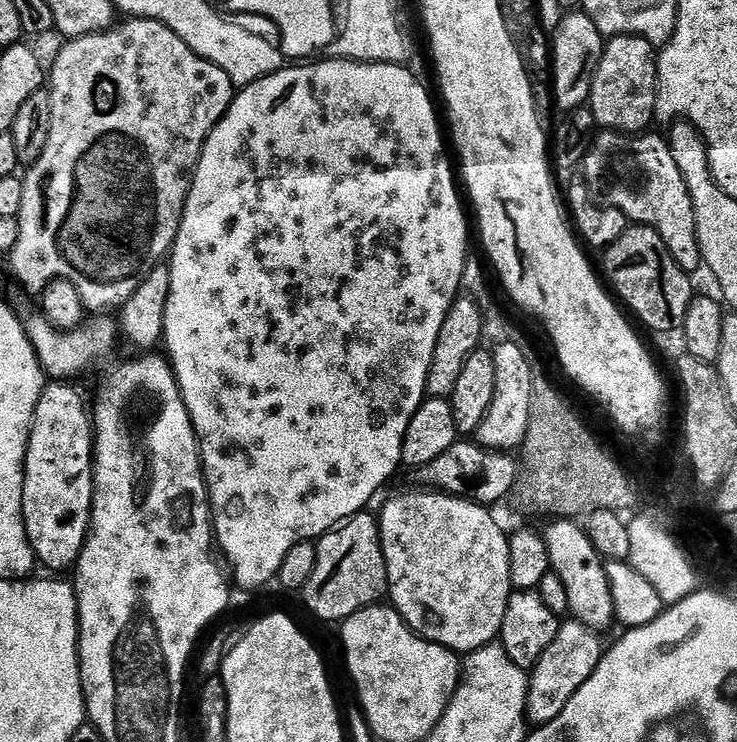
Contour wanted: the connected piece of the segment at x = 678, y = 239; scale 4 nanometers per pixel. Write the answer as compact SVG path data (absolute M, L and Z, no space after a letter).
M617 130L597 131L582 156L583 183L588 185L589 192L599 203L622 210L632 224L645 224L648 228L655 228L656 233L666 242L670 254L674 254L674 262L678 262L684 272L696 274L702 268L702 257L696 237L694 202L690 198L690 190L682 178L682 170L678 170L678 162L674 162L674 154L668 149L667 139L663 135L646 135L648 134L629 134Z

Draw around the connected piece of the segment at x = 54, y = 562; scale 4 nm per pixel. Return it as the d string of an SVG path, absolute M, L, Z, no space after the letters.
M45 383L44 392L32 419L28 453L24 459L22 510L28 540L36 551L37 561L48 568L71 569L80 559L92 522L92 462L94 459L94 416L90 404L72 384Z

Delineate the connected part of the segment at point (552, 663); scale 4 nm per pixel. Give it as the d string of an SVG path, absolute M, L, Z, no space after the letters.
M568 618L561 623L554 642L546 649L546 654L538 658L535 668L531 669L528 681L528 718L533 725L549 724L566 710L566 702L578 694L578 690L588 681L590 674L604 657L606 644L600 641L601 633L581 620Z

